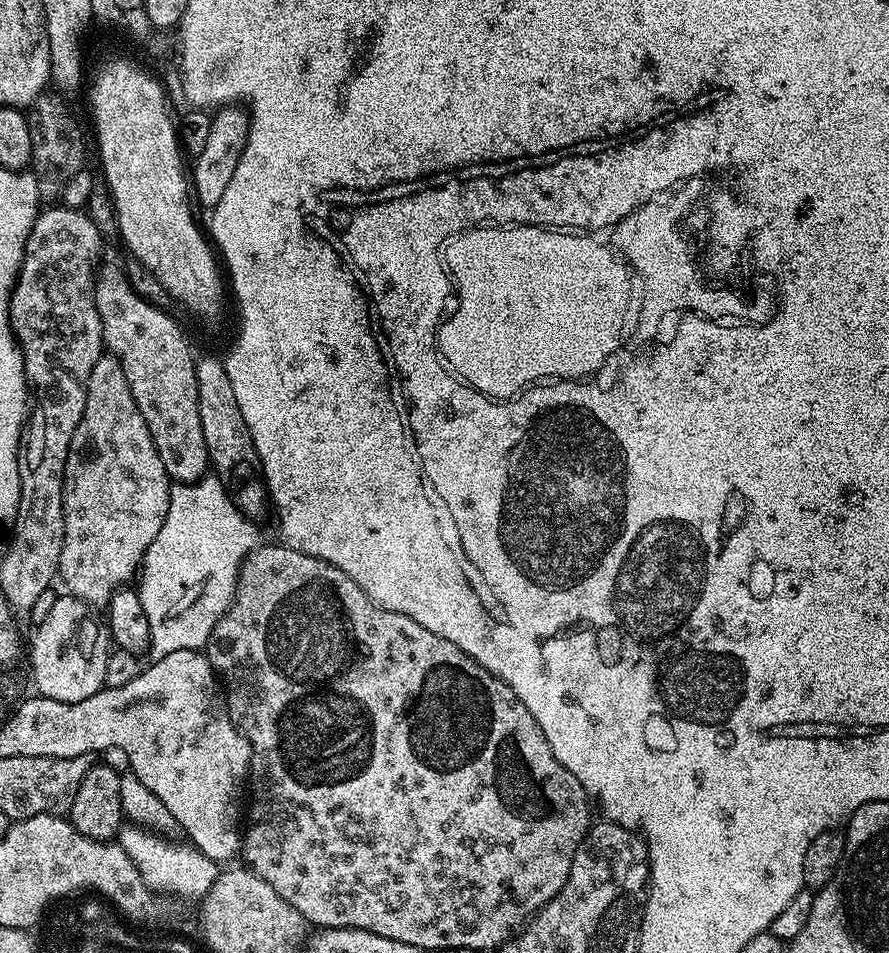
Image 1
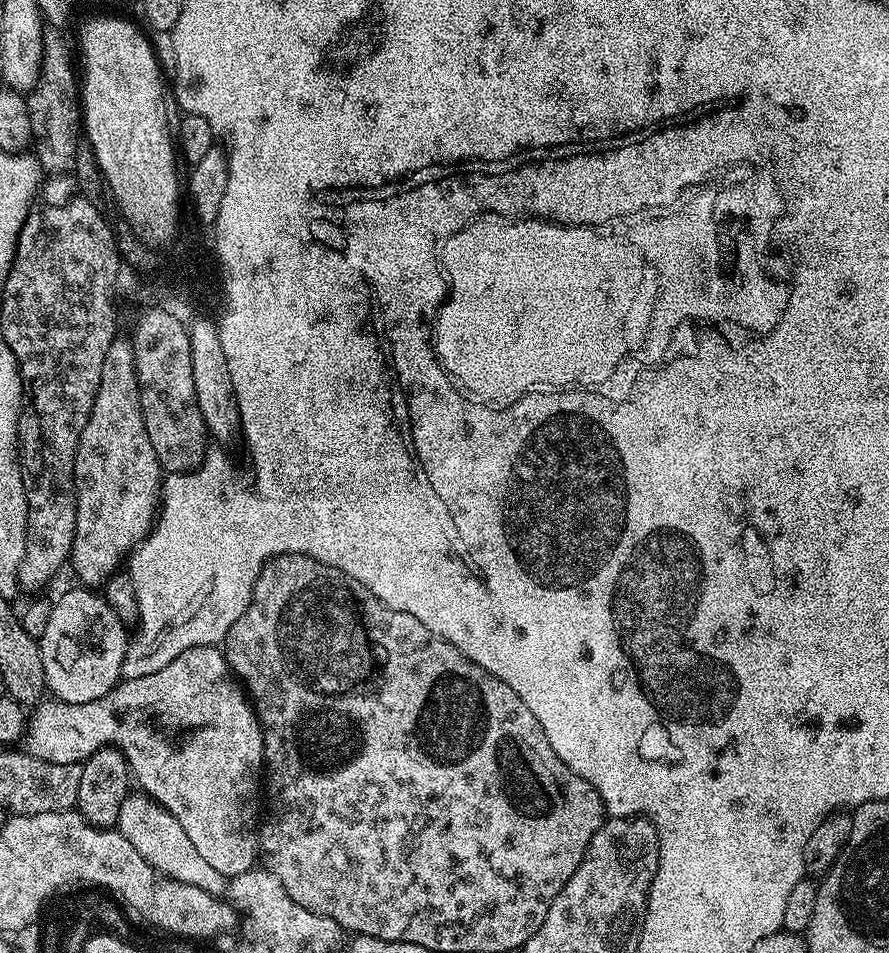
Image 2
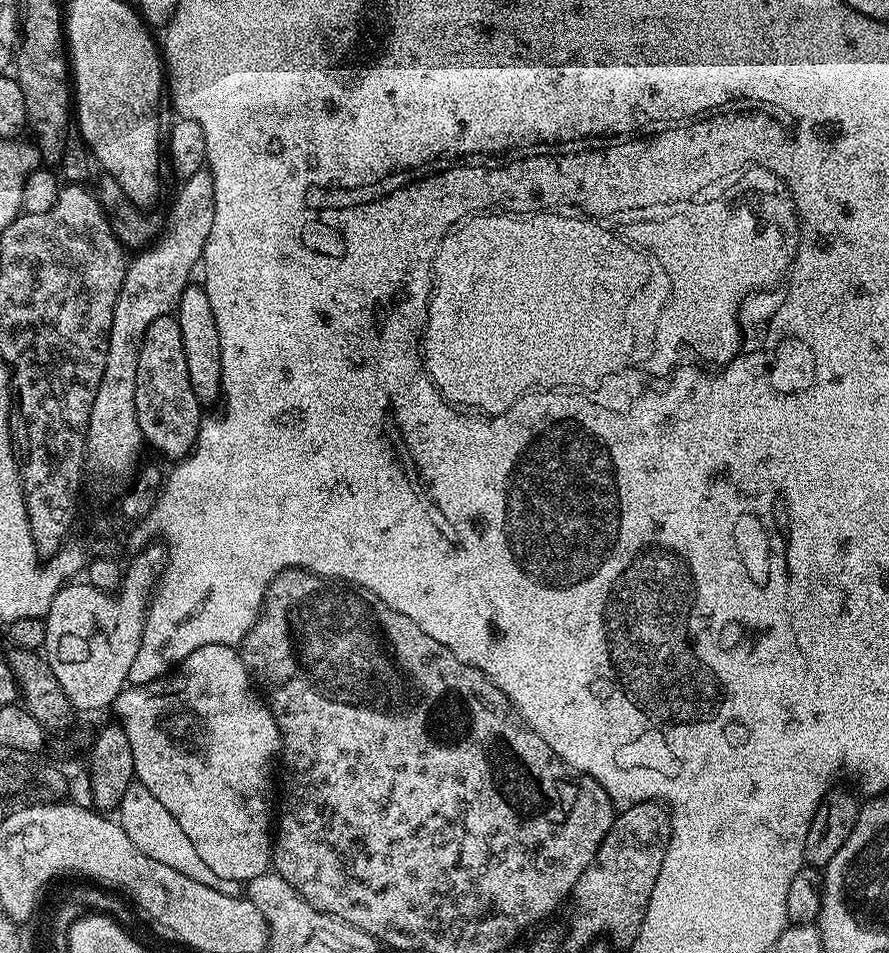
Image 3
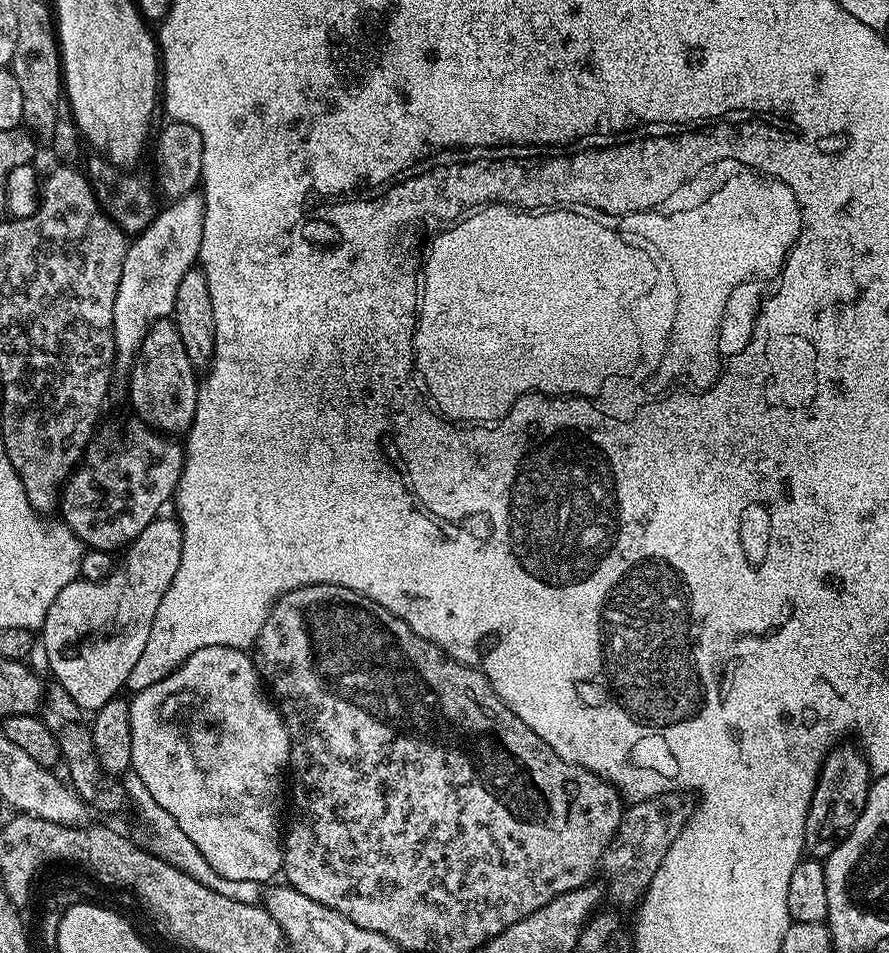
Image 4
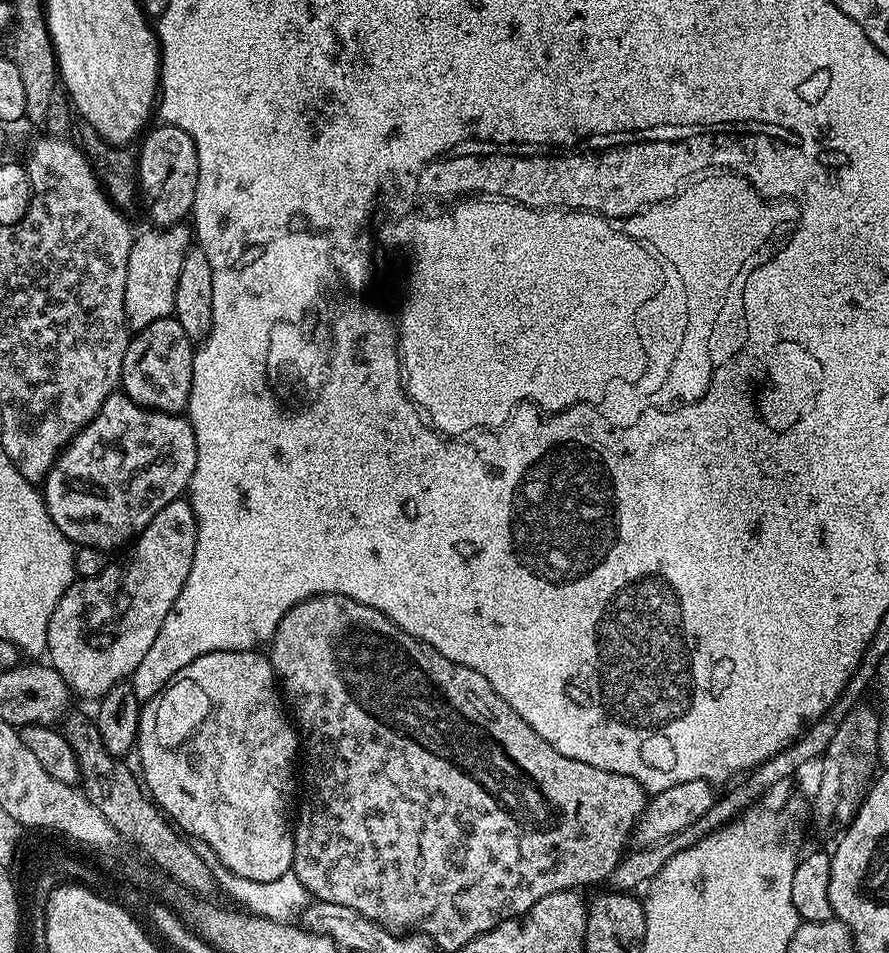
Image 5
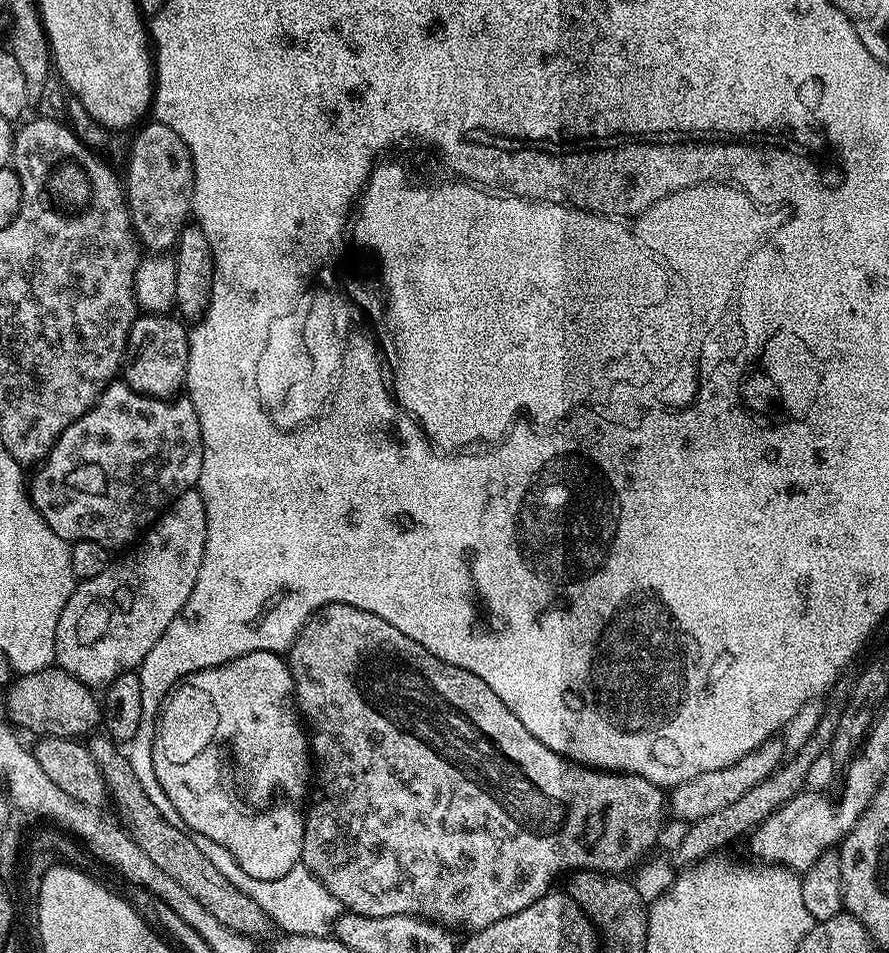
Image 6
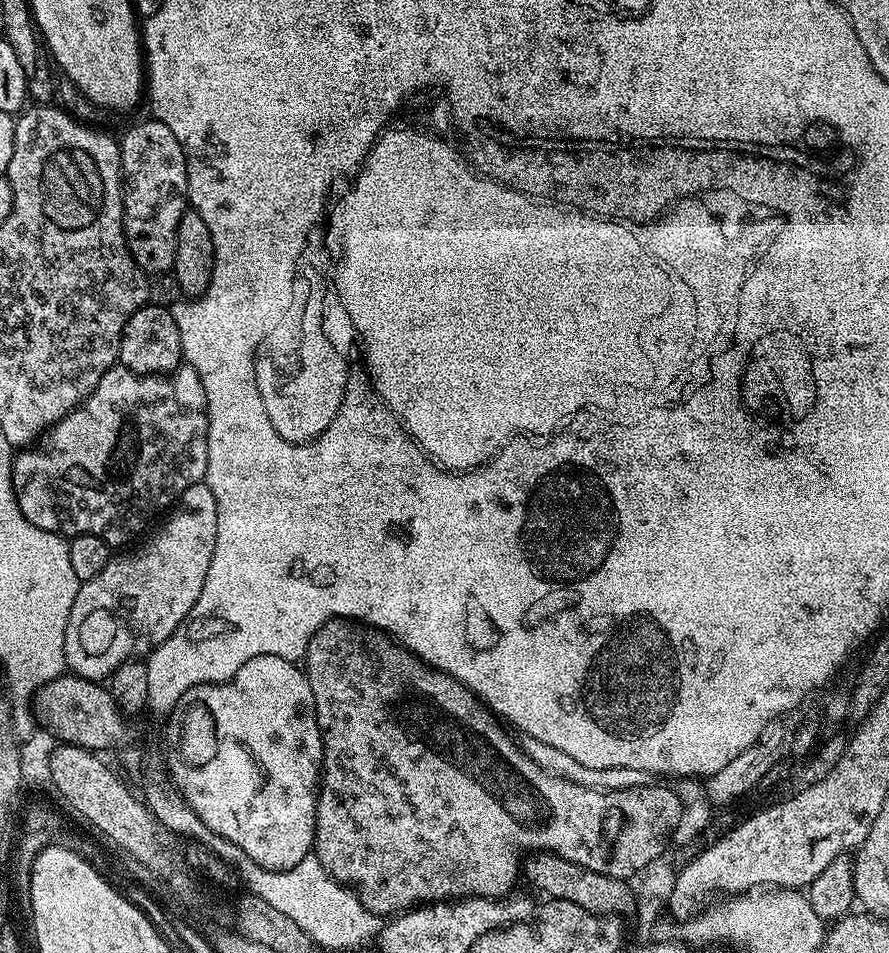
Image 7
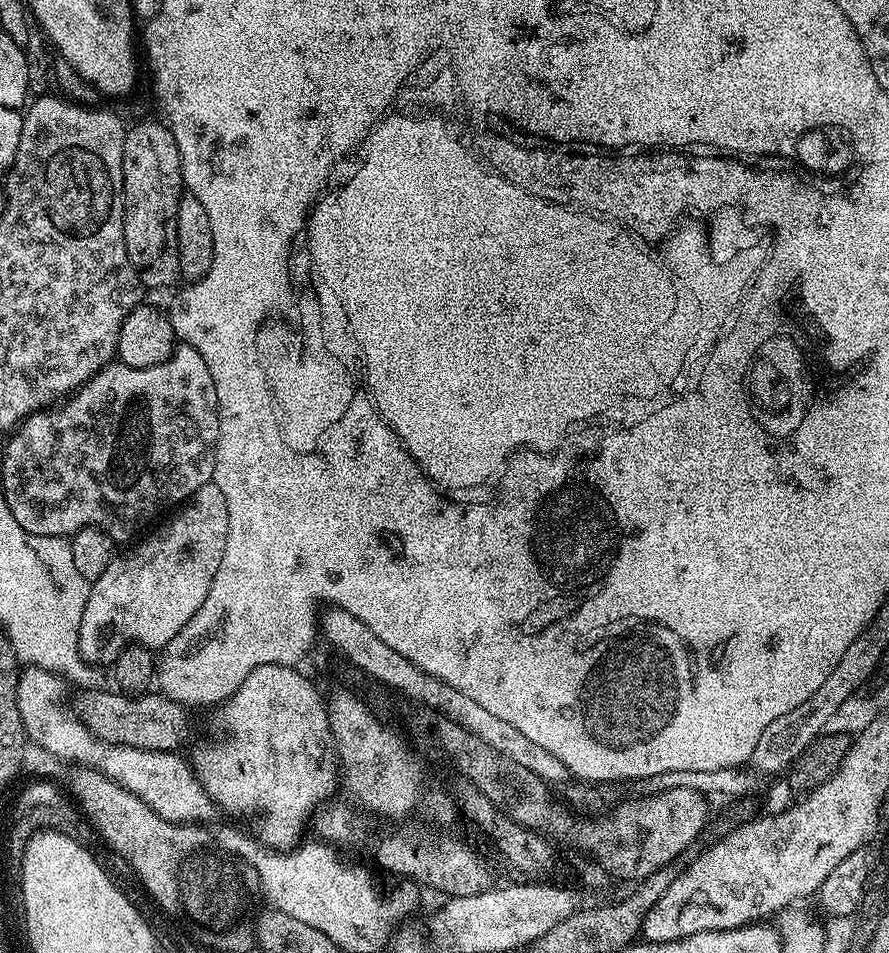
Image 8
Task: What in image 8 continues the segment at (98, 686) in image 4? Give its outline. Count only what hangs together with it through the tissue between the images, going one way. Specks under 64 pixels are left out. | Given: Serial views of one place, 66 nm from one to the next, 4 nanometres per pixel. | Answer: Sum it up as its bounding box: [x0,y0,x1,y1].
[76,482,226,665]

